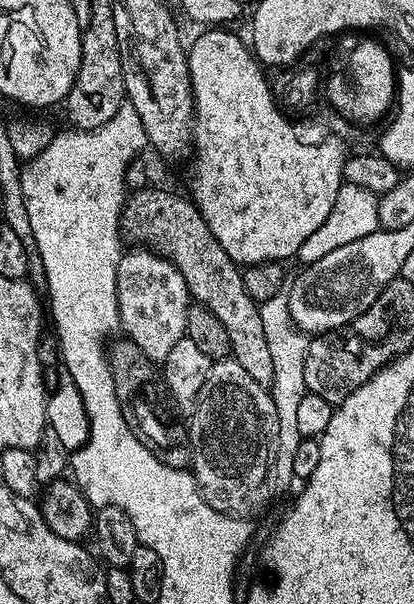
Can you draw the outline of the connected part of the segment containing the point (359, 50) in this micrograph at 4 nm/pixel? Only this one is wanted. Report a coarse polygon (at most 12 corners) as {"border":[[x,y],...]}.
{"border":[[374,40],[339,58],[324,94],[356,124],[388,114],[396,62]]}

